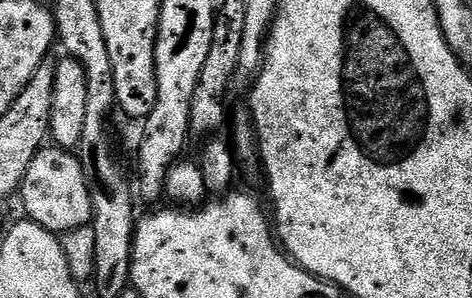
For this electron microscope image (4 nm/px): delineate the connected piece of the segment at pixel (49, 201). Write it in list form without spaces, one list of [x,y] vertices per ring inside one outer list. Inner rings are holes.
[[[46,146],[31,158],[31,166],[27,166],[27,174],[21,180],[20,196],[24,215],[54,234],[88,225],[93,215],[80,159],[72,151],[56,146]]]

